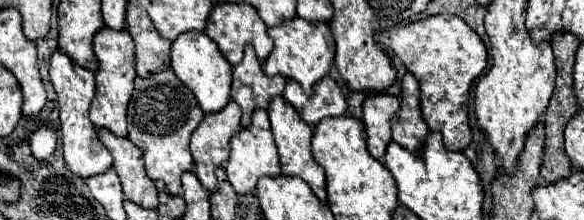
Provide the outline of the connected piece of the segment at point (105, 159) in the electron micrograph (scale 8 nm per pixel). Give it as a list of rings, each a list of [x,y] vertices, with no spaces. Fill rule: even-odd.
[[[55,51],[49,59],[49,75],[59,97],[59,119],[61,119],[61,139],[63,139],[63,157],[67,167],[79,177],[93,177],[111,167],[111,153],[97,137],[97,129],[89,121],[89,105],[95,97],[95,75],[77,63],[73,63],[65,53]]]

